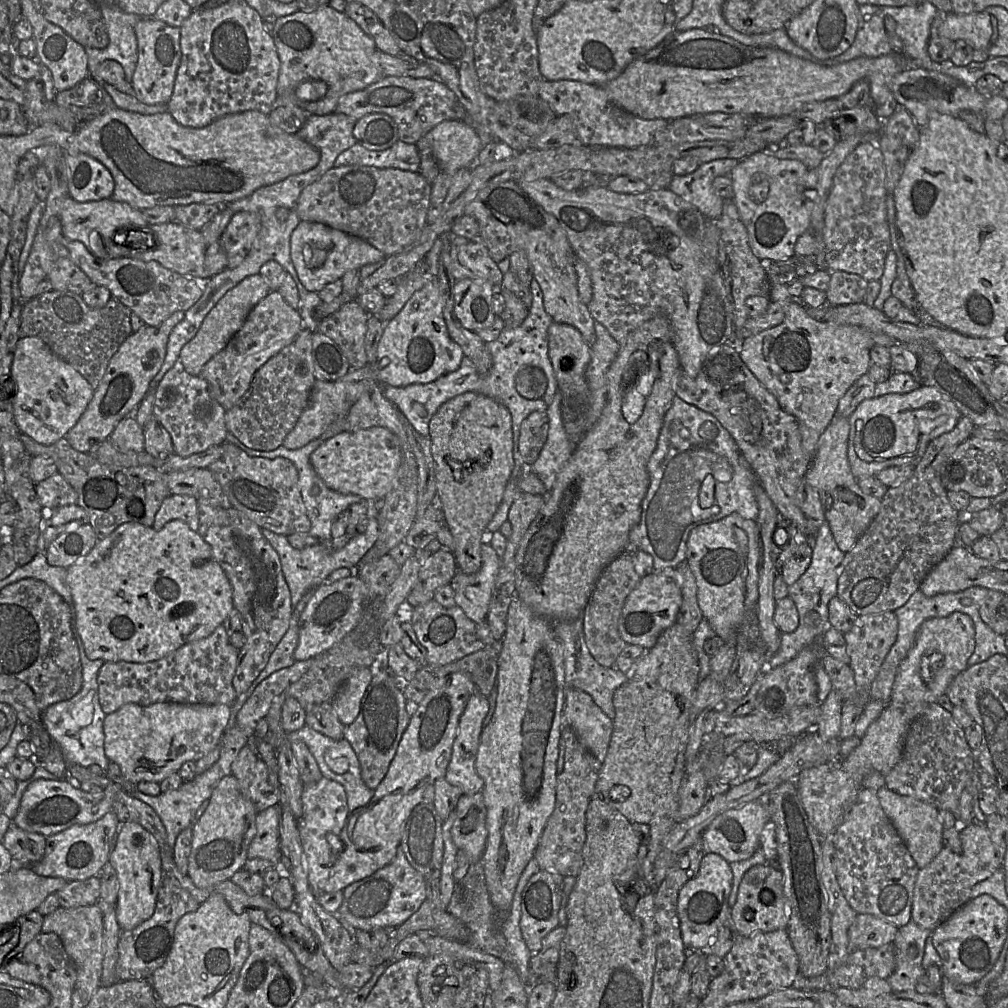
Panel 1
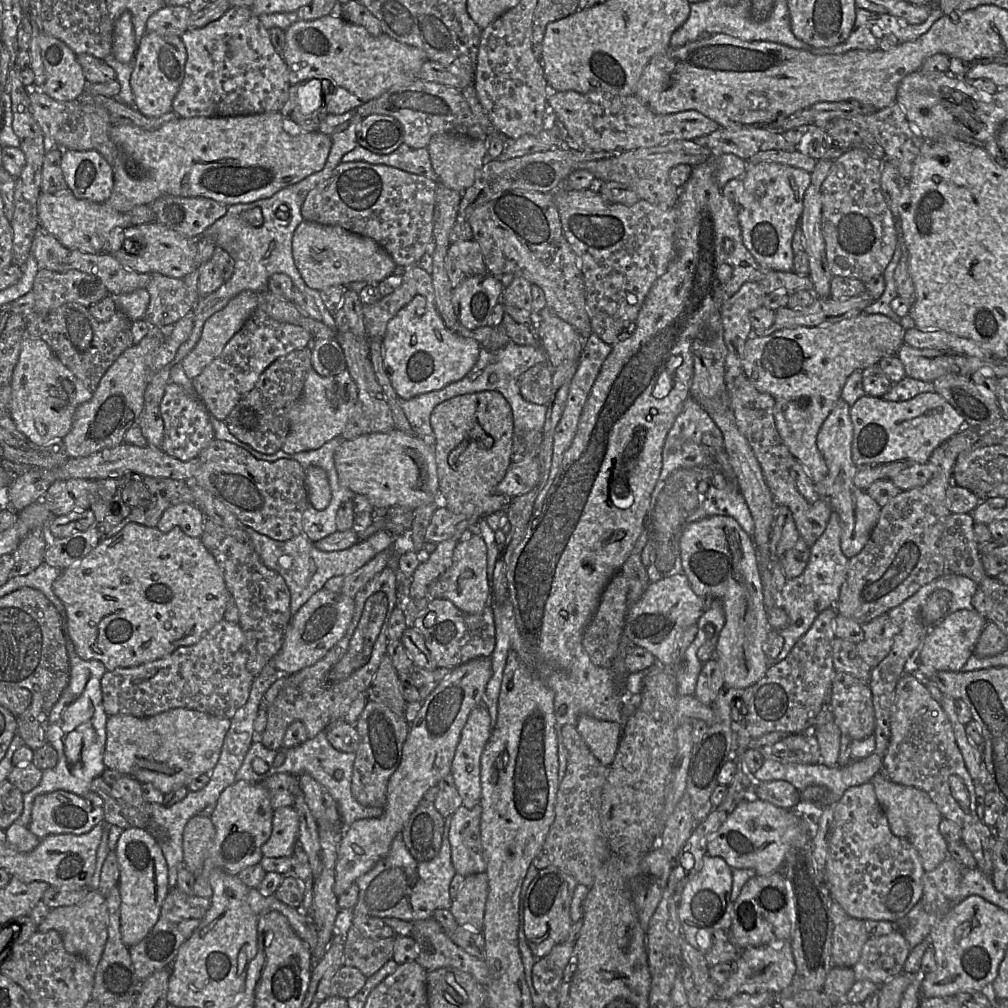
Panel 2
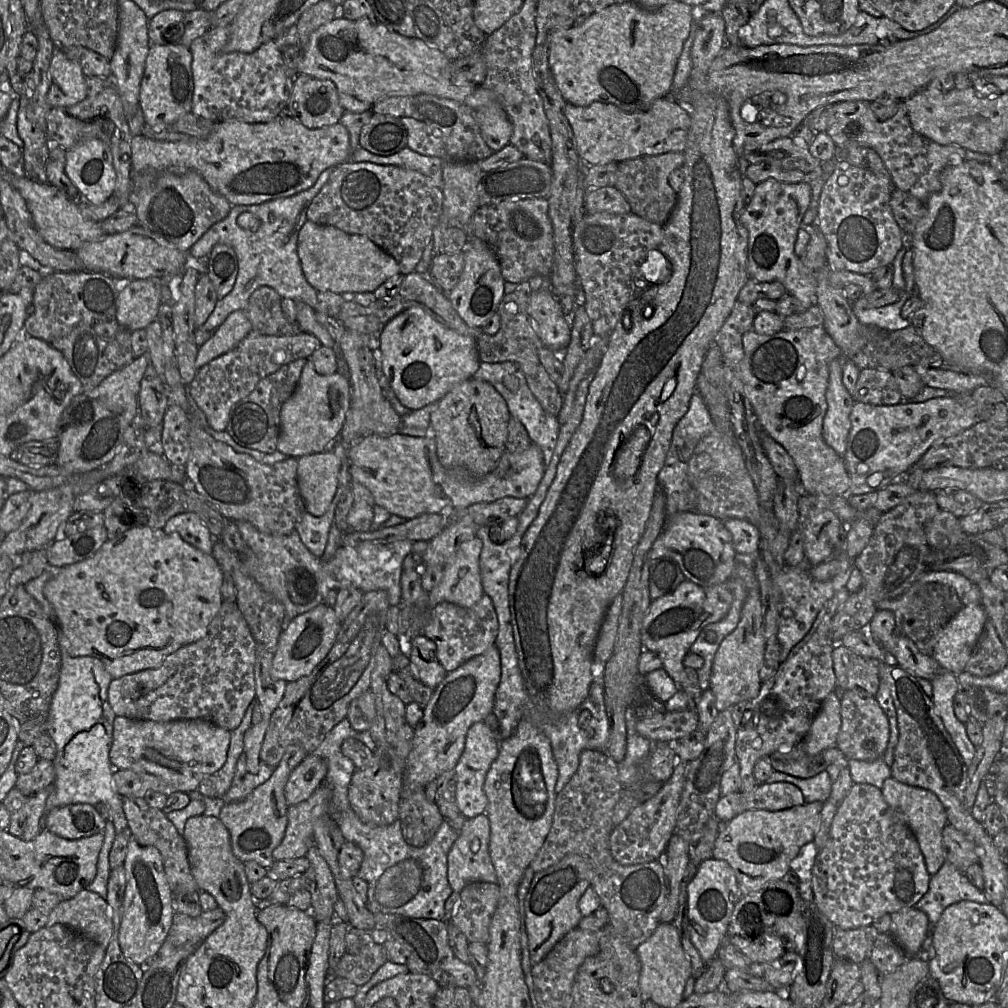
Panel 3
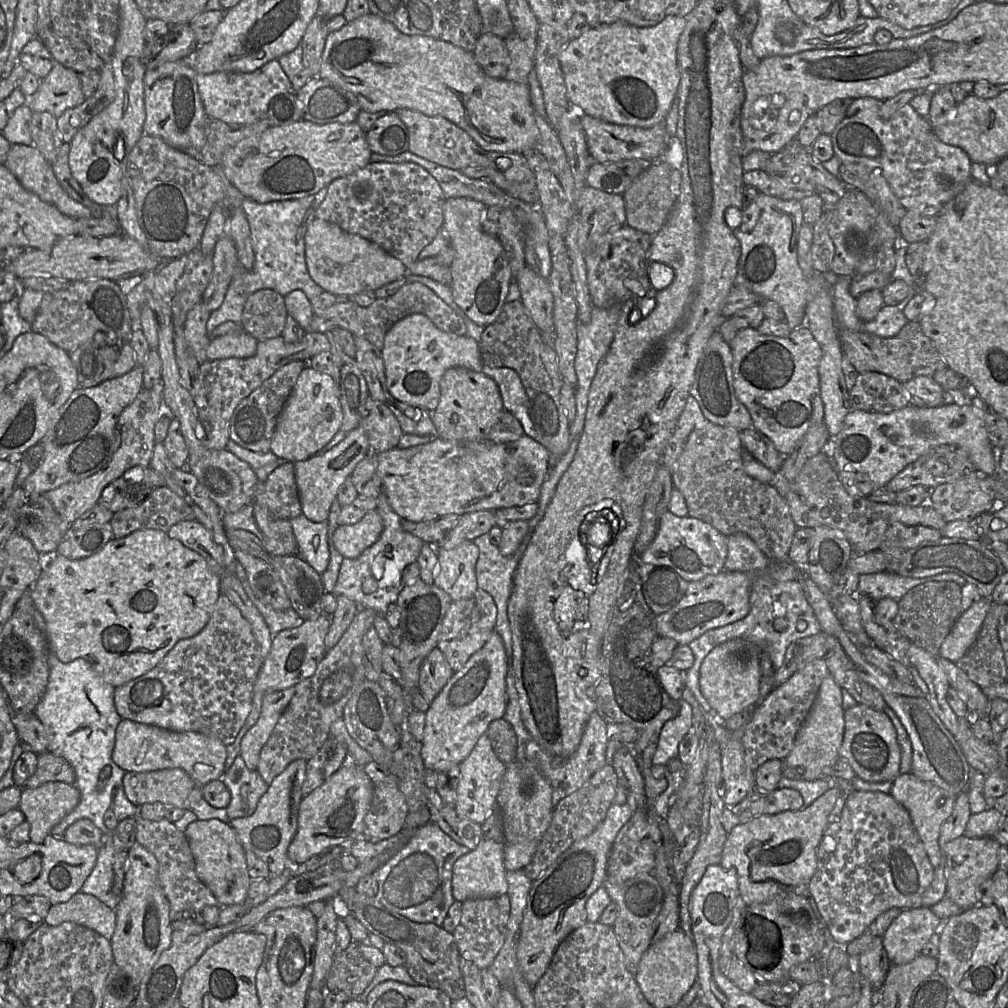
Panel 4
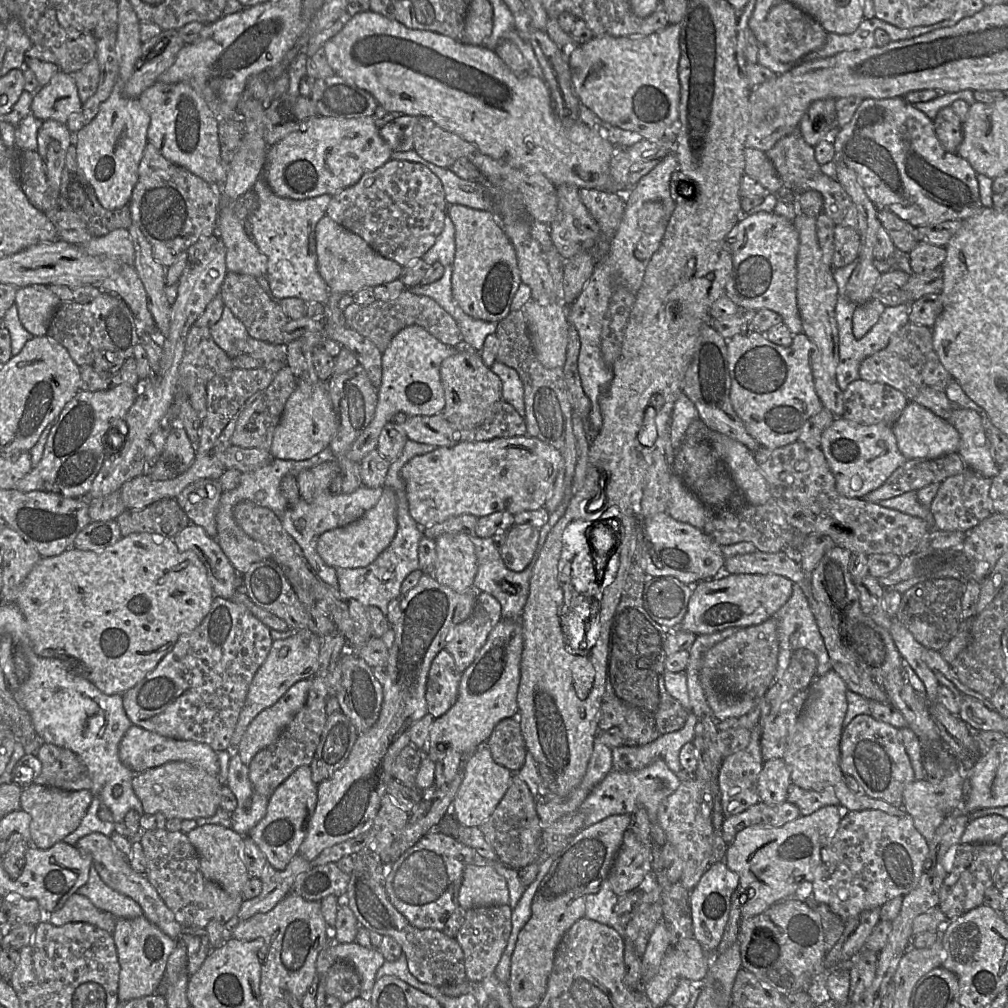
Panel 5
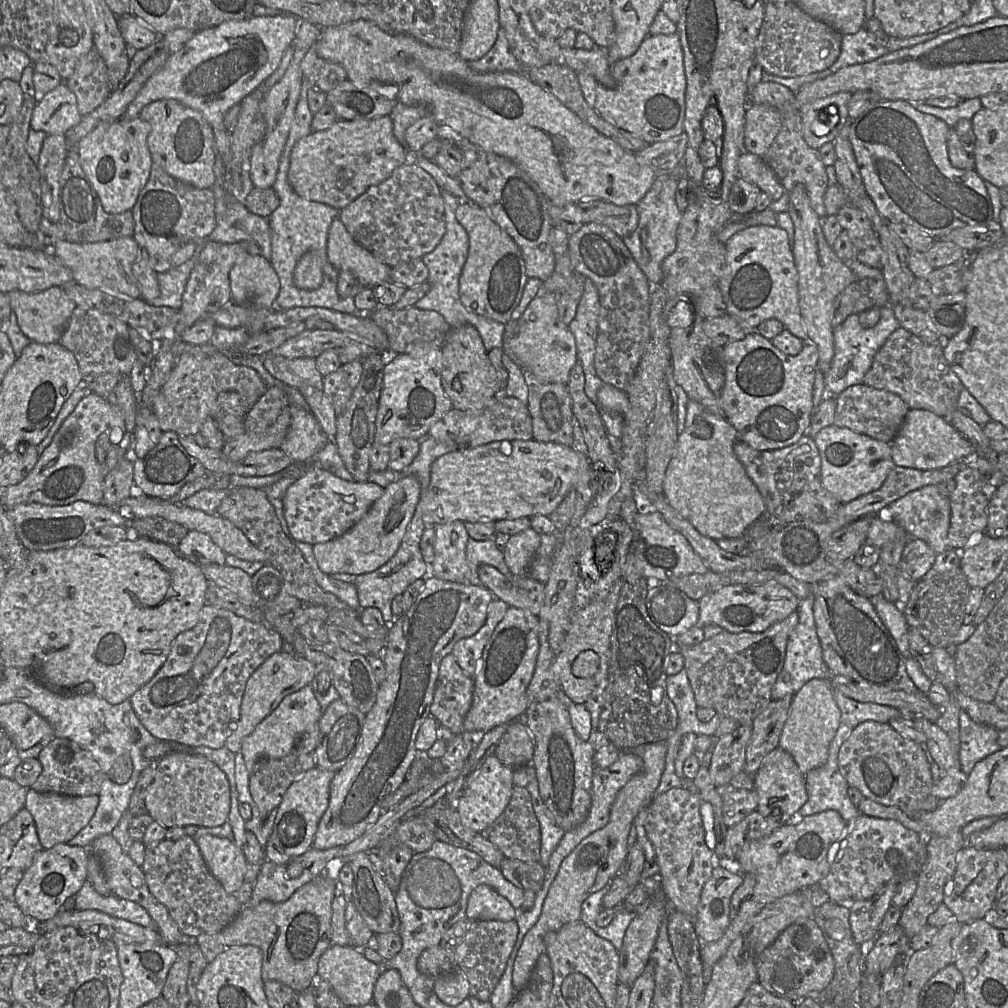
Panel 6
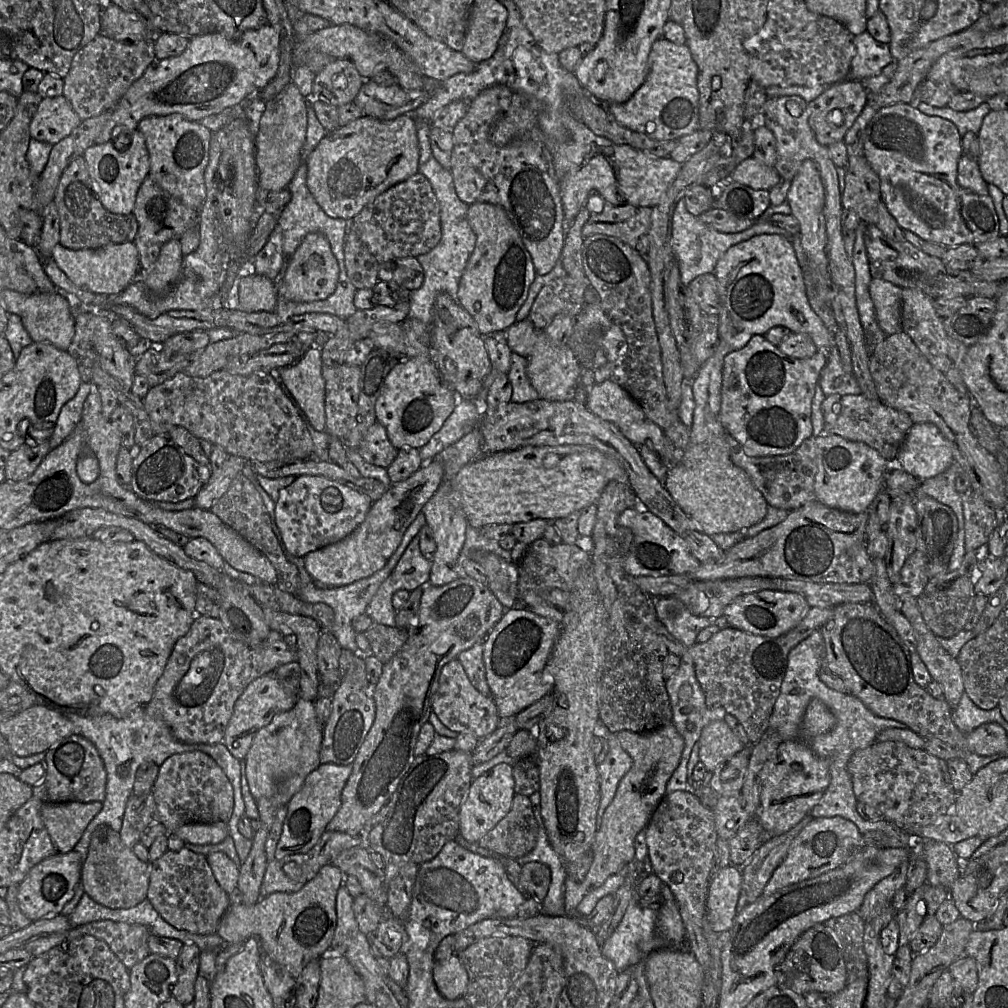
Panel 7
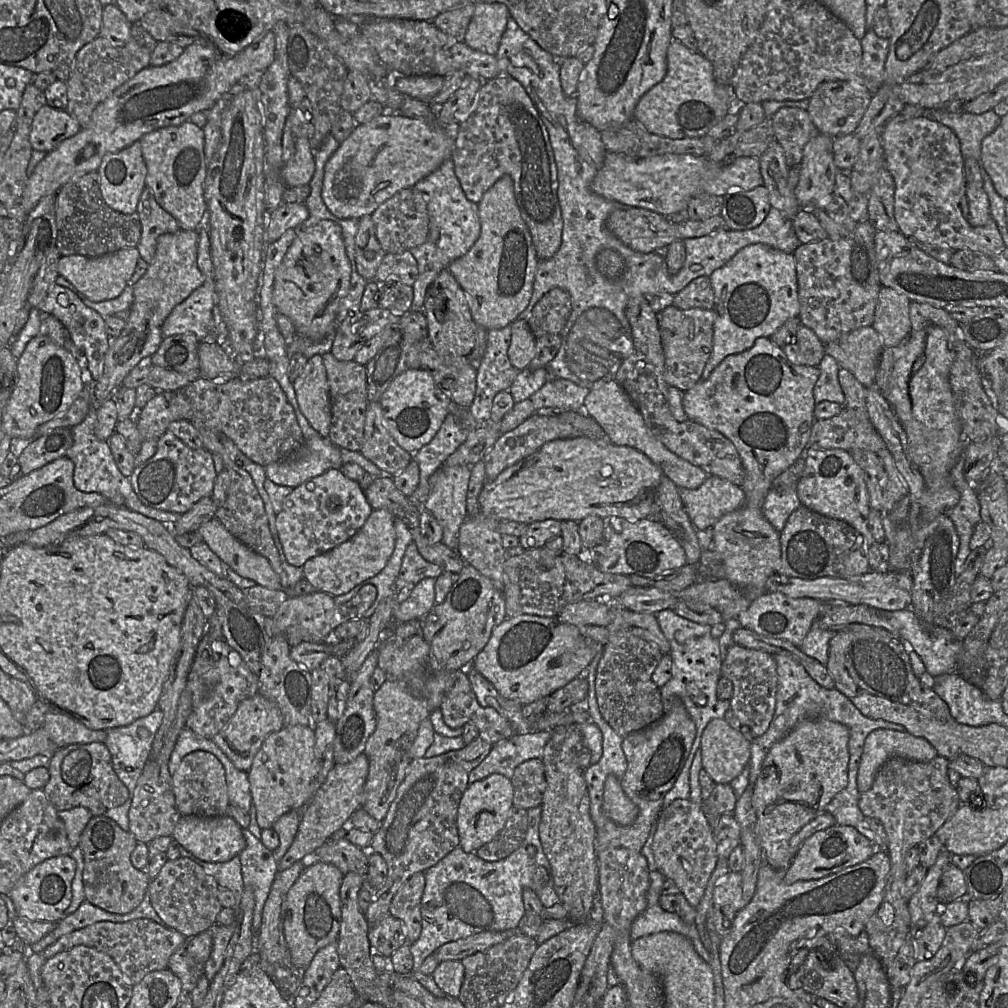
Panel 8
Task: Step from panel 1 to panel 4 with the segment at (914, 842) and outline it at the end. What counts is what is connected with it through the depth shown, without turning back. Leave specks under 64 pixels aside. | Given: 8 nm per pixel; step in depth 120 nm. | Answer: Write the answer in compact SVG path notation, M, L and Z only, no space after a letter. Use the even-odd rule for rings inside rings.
M900 773L892 782L889 794L908 811L933 868L937 868L943 862L943 852L938 842L940 829L951 815L957 796L912 773Z

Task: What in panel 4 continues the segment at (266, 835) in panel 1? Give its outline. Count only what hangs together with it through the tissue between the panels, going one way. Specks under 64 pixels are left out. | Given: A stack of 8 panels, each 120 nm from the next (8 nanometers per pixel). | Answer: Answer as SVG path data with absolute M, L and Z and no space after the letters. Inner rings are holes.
M342 765L323 785L302 799L297 832L287 850L288 859L303 863L329 847L349 845L364 838L364 818L371 806L373 791L374 783L363 766Z

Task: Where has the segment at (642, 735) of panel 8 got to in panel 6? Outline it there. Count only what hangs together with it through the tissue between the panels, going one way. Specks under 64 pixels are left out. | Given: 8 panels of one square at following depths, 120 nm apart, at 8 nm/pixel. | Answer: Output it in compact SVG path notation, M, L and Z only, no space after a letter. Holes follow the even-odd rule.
M662 740L646 743L631 751L642 758L642 769L618 792L610 810L609 822L603 828L584 838L561 862L543 902L541 914L533 927L525 934L516 955L512 972L513 988L516 994L527 985L538 957L546 952L545 935L548 932L559 930L567 923L580 920L584 900L602 889L622 869L629 851L628 835L633 821L640 810L651 803L660 783L665 768L667 742Z

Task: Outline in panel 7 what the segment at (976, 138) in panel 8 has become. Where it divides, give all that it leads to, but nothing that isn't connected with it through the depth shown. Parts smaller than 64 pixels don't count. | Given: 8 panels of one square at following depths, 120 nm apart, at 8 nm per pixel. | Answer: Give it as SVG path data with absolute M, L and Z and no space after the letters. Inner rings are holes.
M919 102L915 107L928 116L938 116L953 123L962 137L967 132L977 134L980 130L984 117L991 111L986 102L977 108L965 112L959 112L949 107L937 108L927 103Z

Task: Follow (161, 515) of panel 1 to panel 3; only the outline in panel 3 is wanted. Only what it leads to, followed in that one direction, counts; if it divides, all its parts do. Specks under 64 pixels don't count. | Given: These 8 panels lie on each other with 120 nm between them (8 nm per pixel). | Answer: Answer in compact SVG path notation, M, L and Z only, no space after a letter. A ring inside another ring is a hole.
M180 513L171 517L163 530L165 533L178 532L181 537L197 549L212 554L214 535L195 513Z

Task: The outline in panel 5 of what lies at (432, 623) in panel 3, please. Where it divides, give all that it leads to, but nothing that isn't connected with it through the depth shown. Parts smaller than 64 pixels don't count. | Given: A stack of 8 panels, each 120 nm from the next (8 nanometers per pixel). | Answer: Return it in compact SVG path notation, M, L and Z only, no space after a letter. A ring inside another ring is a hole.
M477 592L472 614L454 628L443 649L453 656L460 672L471 665L490 632L501 620L499 601L486 592Z

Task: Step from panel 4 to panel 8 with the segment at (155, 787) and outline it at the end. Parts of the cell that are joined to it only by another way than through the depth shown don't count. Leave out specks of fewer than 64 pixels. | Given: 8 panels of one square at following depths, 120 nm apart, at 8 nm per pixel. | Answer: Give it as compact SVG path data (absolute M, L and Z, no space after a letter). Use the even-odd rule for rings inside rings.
M196 750L188 753L172 774L176 806L182 816L223 816L229 805L225 769L211 752Z

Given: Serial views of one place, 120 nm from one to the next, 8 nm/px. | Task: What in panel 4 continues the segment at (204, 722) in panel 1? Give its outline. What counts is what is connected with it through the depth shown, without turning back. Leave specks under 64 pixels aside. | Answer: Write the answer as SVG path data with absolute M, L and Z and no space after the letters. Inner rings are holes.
M122 719L117 728L112 760L127 772L148 772L181 768L199 786L212 780L222 780L227 746L219 739L198 732L174 732L153 725Z

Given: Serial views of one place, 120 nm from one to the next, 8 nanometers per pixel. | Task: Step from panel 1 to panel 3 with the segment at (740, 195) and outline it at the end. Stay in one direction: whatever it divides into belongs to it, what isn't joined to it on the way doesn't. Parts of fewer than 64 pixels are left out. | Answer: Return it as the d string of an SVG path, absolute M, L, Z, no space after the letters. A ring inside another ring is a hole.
M769 178L763 182L756 184L754 196L750 203L746 204L743 212L741 213L740 219L742 224L746 227L748 231L748 262L747 262L747 270L750 278L756 279L760 282L771 282L771 281L778 281L782 283L787 291L787 293L793 295L798 301L798 312L803 312L809 309L811 306L817 304L817 278L815 276L816 270L811 270L804 266L801 262L800 258L795 253L795 243L797 240L798 230L801 226L804 228L806 225L802 223L803 216L807 211L810 201L811 201L811 185L806 182L798 182L798 183L783 183L777 181L776 179Z

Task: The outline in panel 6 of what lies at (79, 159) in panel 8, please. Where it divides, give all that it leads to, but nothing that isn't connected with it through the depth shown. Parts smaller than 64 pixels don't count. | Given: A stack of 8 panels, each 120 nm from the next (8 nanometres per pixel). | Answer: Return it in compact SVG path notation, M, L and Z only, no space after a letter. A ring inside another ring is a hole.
M290 13L251 16L197 31L182 49L171 54L165 65L147 80L128 106L124 118L140 117L146 105L163 99L175 99L197 110L211 125L216 153L227 170L232 158L232 133L225 127L225 115L258 89L279 67L285 51L292 46L296 36L297 18Z

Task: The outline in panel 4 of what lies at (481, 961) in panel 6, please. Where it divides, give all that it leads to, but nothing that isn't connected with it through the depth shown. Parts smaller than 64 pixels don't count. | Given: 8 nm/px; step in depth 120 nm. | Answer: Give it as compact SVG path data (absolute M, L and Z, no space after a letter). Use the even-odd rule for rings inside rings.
M507 894L463 901L459 923L453 932L460 956L472 962L479 970L488 968L504 944L509 915L510 899Z

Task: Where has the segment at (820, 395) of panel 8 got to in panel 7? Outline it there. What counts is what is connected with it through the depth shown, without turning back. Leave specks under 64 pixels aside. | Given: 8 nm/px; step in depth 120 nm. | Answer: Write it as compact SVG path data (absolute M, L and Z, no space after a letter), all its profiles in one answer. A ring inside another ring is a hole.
M836 345L830 348L827 364L821 372L819 384L825 396L862 394L854 374L844 369Z

